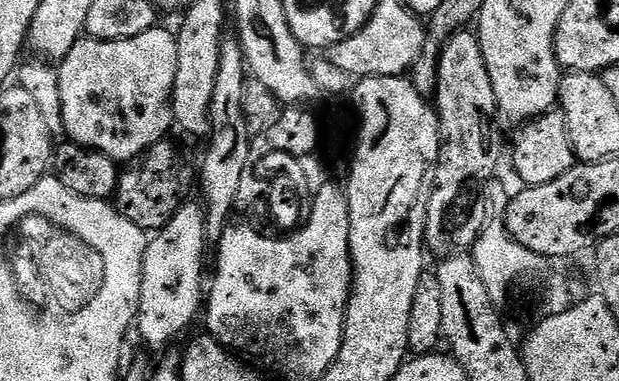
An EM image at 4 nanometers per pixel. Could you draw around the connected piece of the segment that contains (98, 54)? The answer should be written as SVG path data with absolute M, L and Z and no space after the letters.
M155 26L150 28L144 34L140 34L136 38L128 38L127 40L96 40L93 38L83 38L76 42L76 46L72 46L72 50L57 65L58 81L60 82L60 106L62 107L62 126L65 135L69 137L75 144L82 145L83 148L91 148L97 152L103 152L106 156L111 156L115 162L123 162L122 160L130 160L126 162L134 162L146 155L156 144L161 144L167 139L170 128L175 127L174 111L170 105L170 95L174 89L176 82L176 62L178 61L178 38L173 31L170 32L163 26Z

